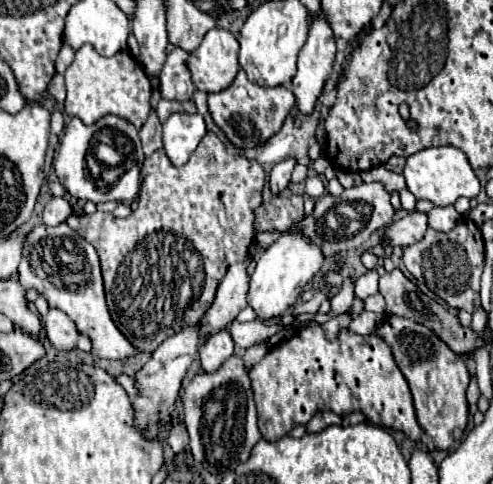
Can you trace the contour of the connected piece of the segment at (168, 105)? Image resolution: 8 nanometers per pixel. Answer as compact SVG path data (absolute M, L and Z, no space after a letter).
M160 99L158 107L156 107L156 115L160 117L160 121L166 121L172 113L196 113L196 105L194 105L194 101Z

